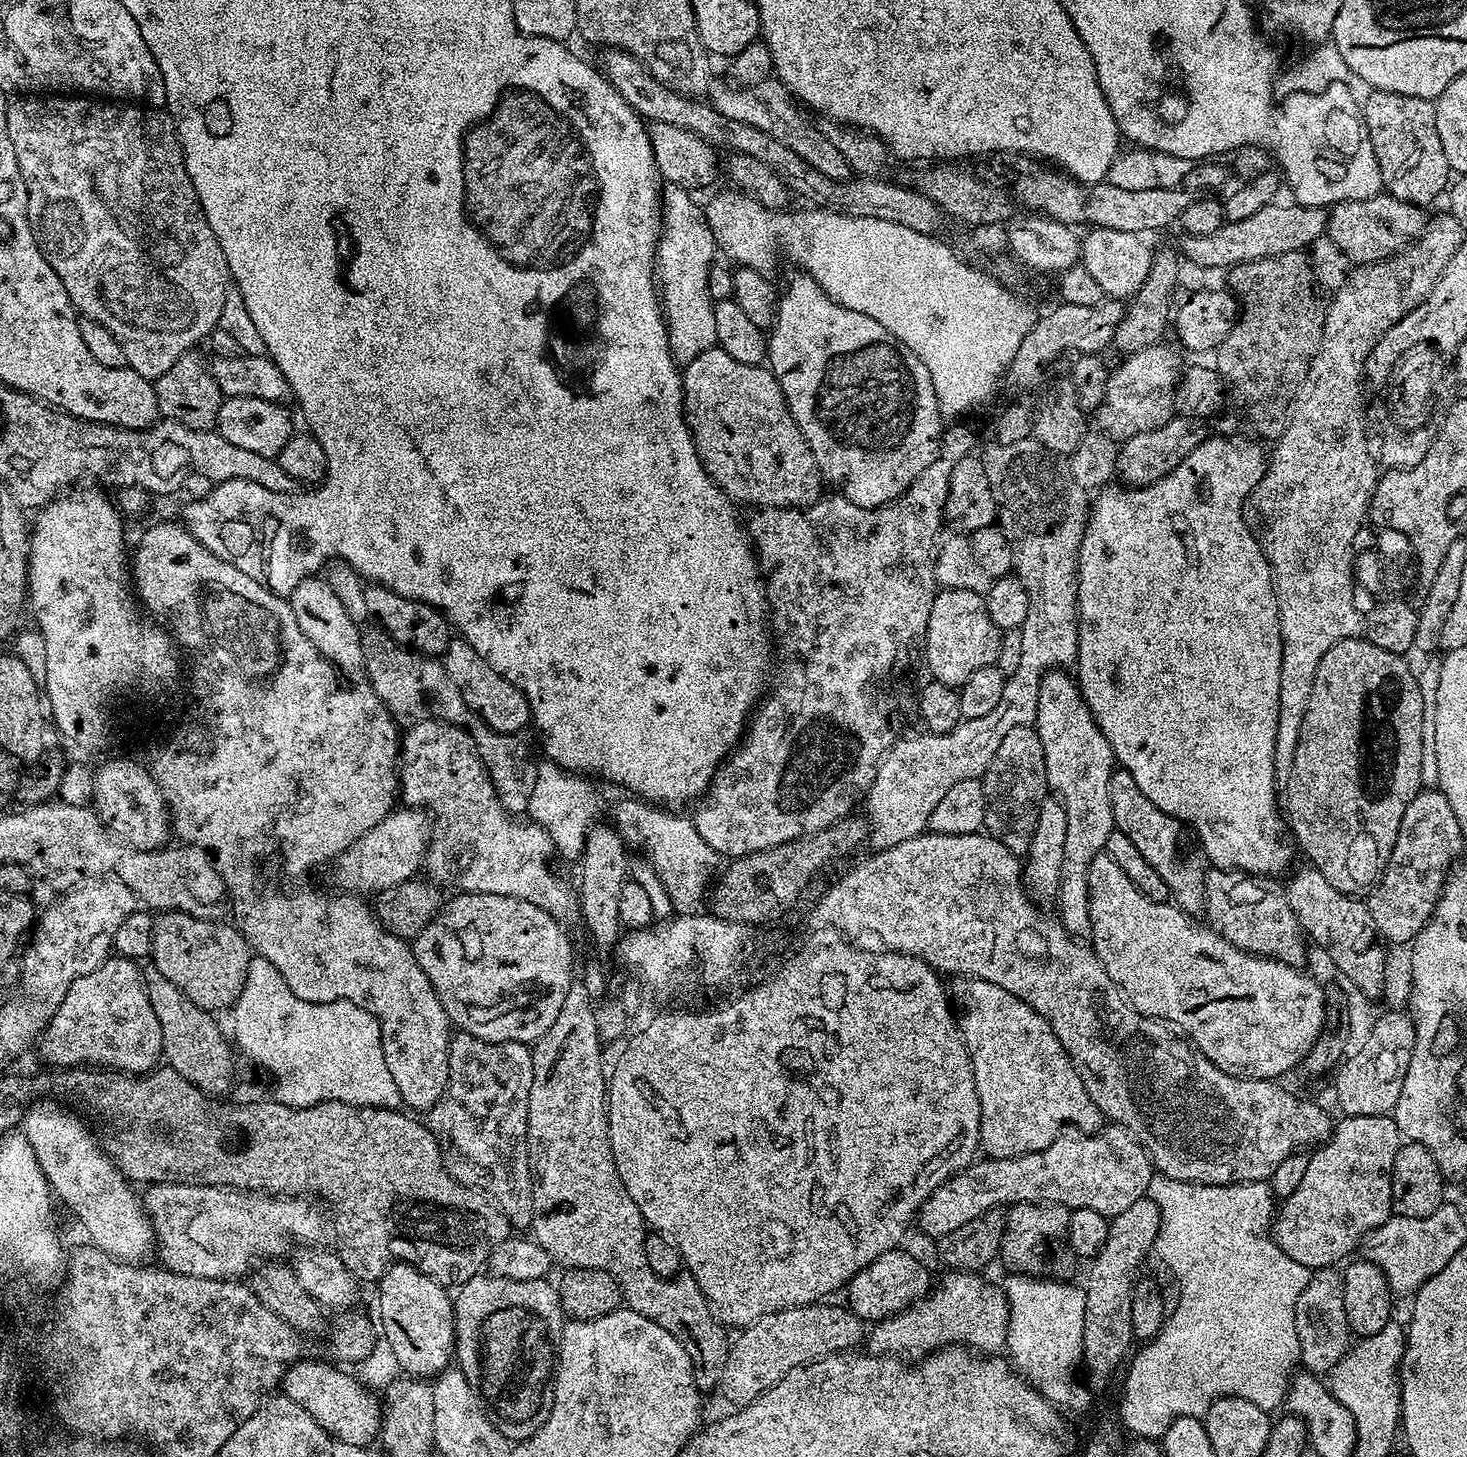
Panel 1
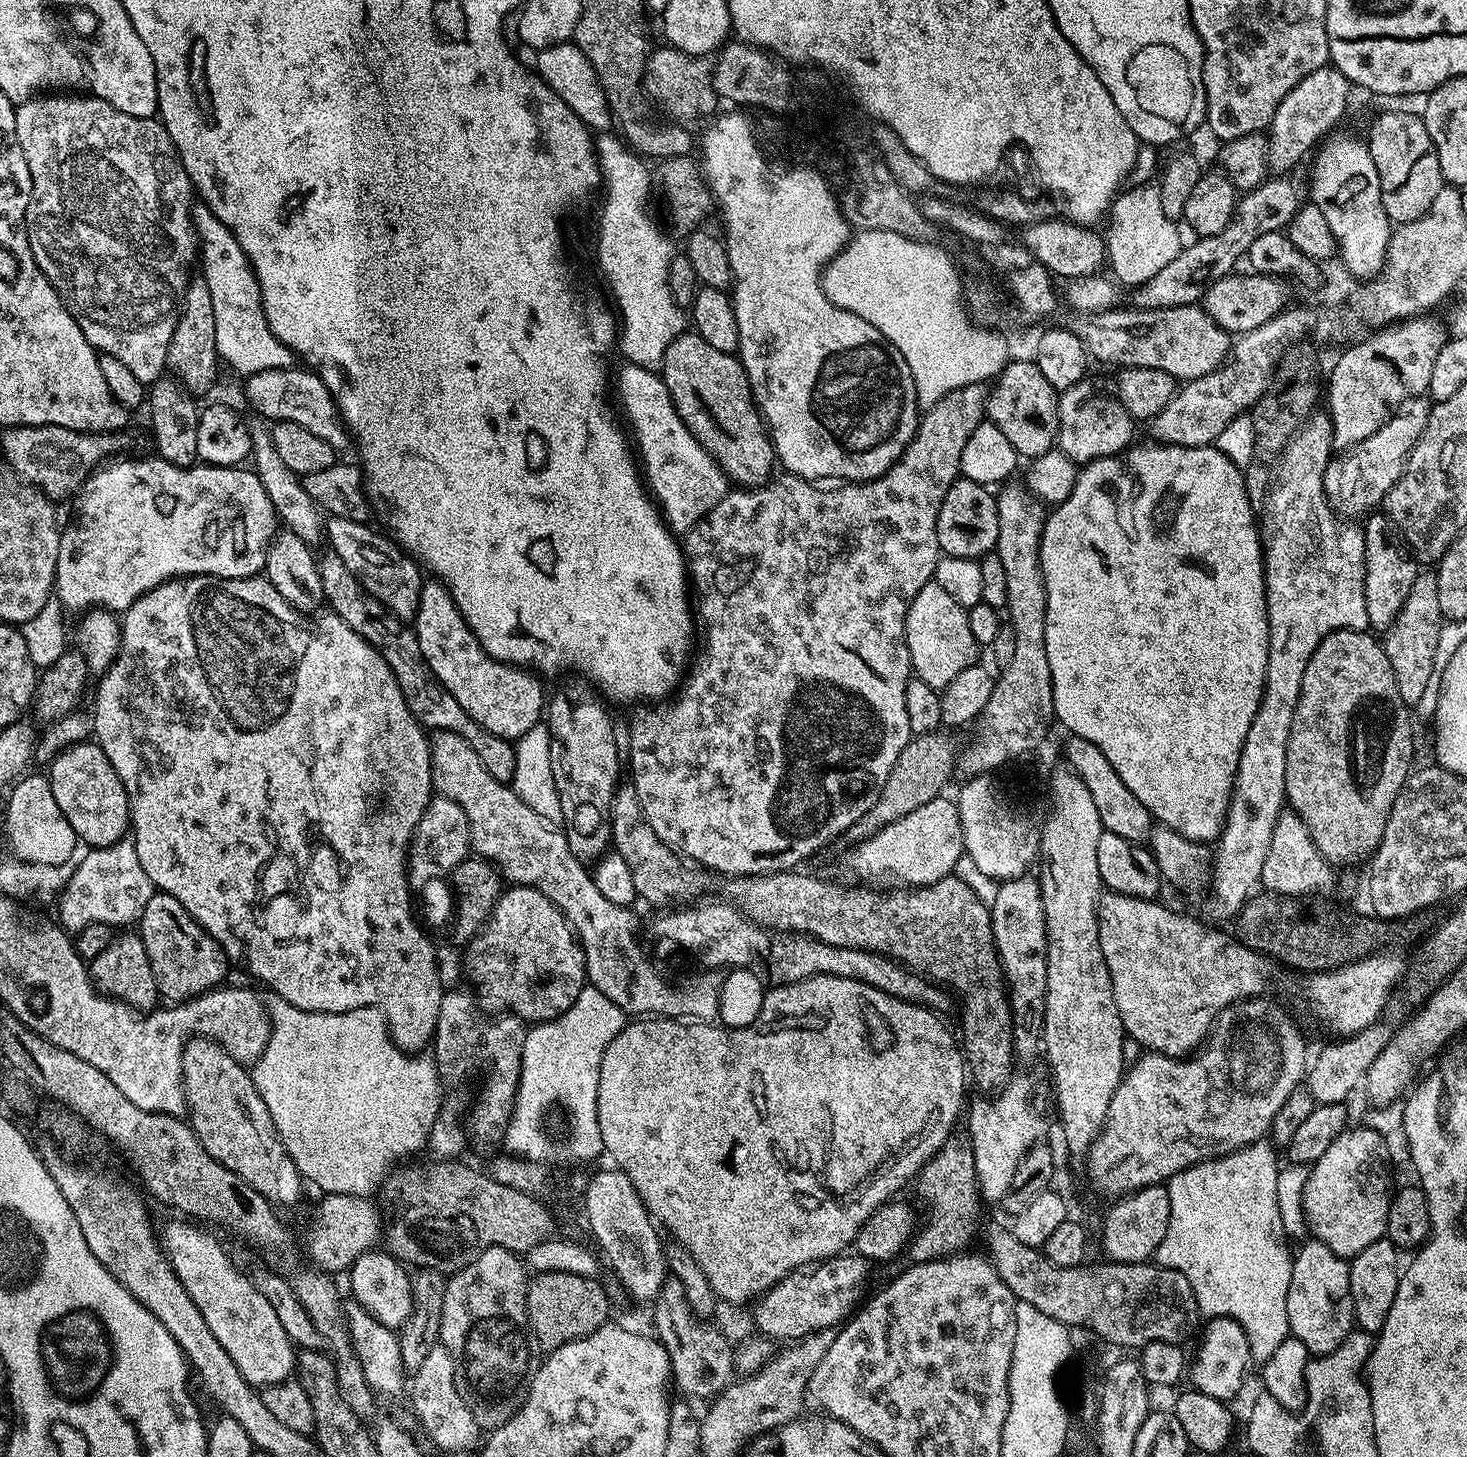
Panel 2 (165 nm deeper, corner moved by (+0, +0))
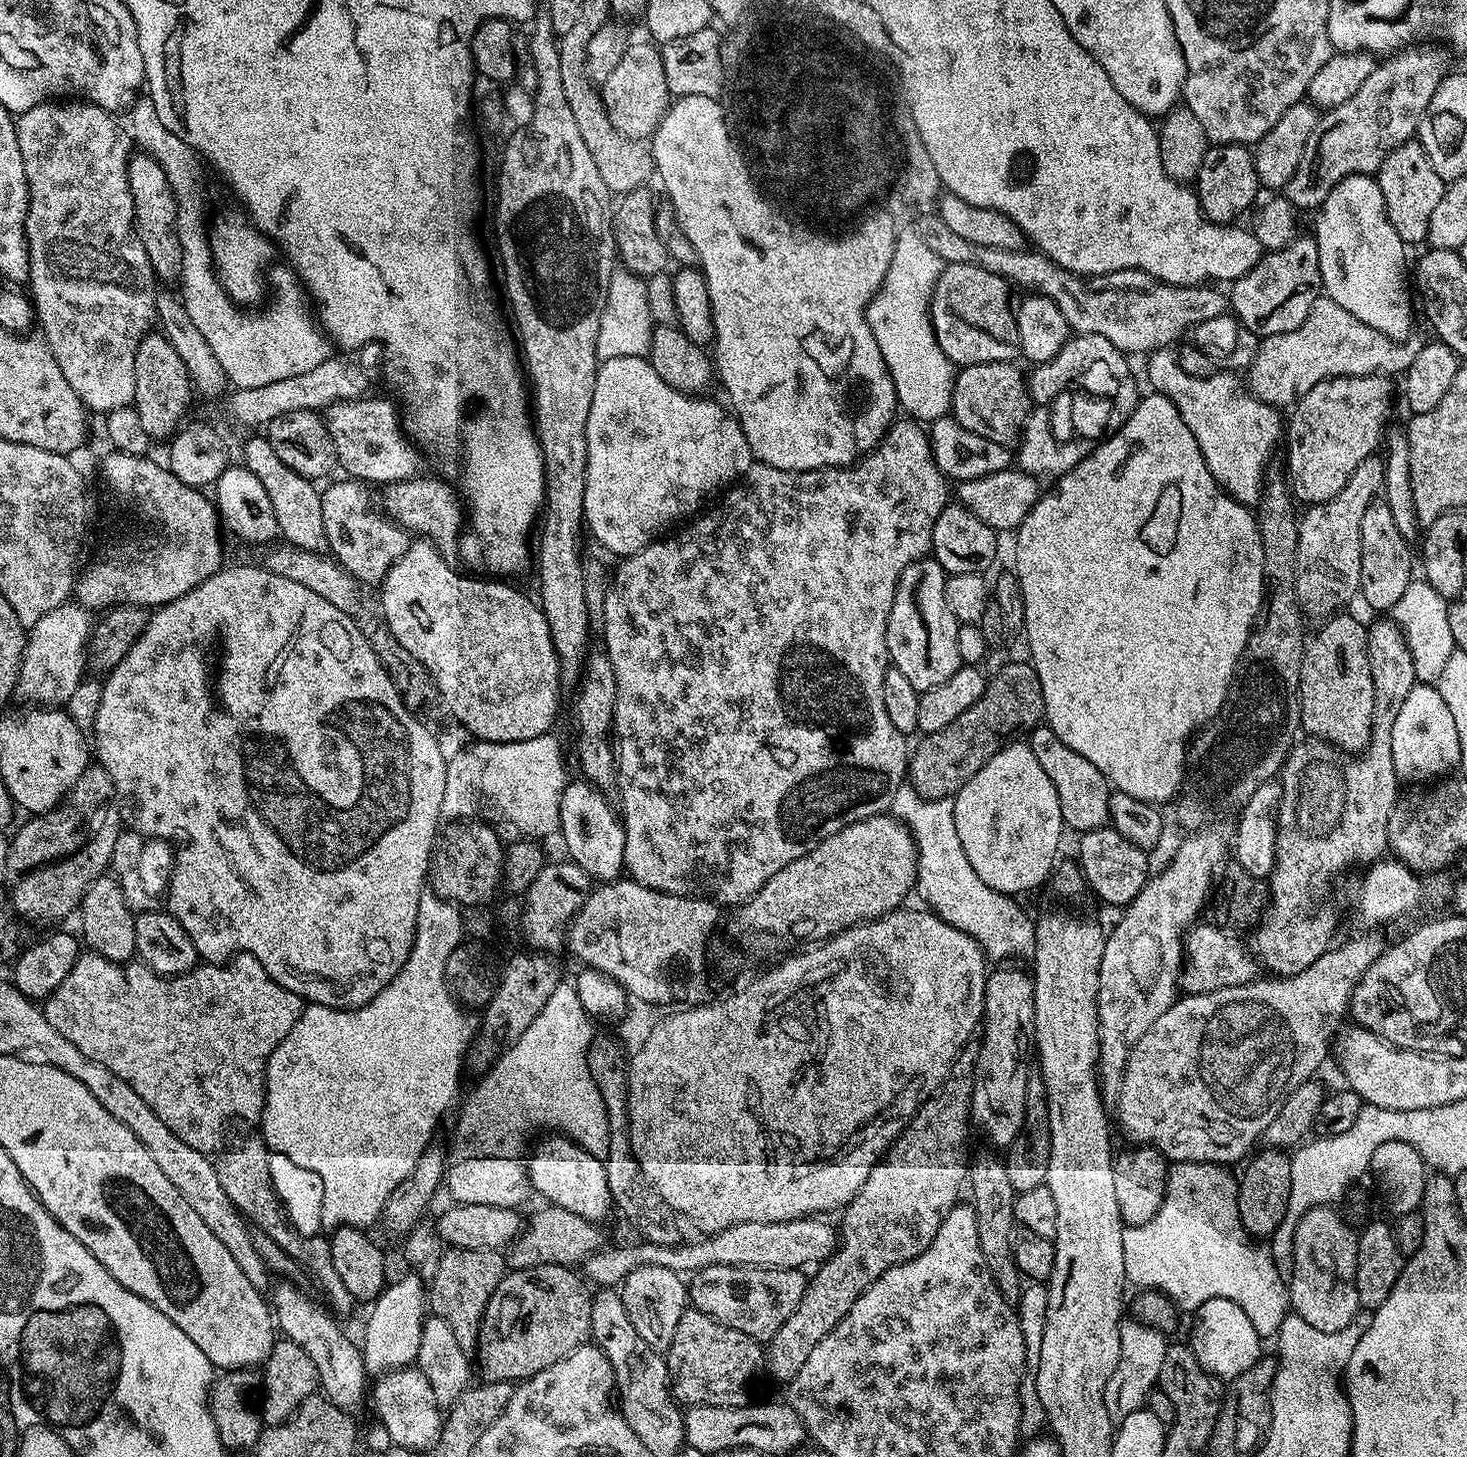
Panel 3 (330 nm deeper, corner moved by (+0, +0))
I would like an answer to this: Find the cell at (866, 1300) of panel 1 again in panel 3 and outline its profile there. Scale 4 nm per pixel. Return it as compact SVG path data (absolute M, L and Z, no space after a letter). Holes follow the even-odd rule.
M712 1265L695 1273L687 1285L691 1307L702 1314L722 1322L727 1328L742 1330L742 1334L753 1336L756 1340L767 1342L778 1334L782 1322L794 1314L798 1302L802 1302L804 1292L808 1288L809 1277L803 1276L801 1269L759 1268L746 1265Z

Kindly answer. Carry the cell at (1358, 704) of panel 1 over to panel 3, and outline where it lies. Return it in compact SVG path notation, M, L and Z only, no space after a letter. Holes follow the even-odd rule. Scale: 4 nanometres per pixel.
M1333 615L1316 632L1316 637L1307 641L1304 657L1300 663L1300 727L1309 737L1325 740L1328 744L1340 749L1344 754L1359 754L1368 747L1372 737L1372 715L1374 714L1374 678L1370 674L1370 658L1368 657L1368 628L1360 620L1352 616Z

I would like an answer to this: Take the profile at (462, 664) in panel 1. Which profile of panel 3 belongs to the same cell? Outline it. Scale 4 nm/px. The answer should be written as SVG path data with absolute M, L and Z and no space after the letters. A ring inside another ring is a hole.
M427 538L413 539L408 545L406 554L402 554L402 558L398 558L398 562L394 562L394 566L390 566L390 570L384 575L384 579L379 585L380 608L384 611L383 623L394 634L394 638L398 638L398 642L402 646L406 646L406 650L410 650L410 654L414 654L414 658L418 658L418 662L422 662L422 666L426 666L426 670L432 676L432 682L438 696L440 692L445 706L452 711L453 718L466 731L473 732L473 737L477 741L490 743L525 742L526 739L538 738L539 735L551 733L554 728L552 723L556 720L556 707L560 704L560 688L562 689L560 659L556 656L550 626L546 622L539 603L533 597L531 600L530 597L523 596L518 589L511 588L508 585L511 583L501 582L496 578L475 580L472 576L463 576L462 573L455 572L448 564L451 563L436 549L436 545L431 540Z

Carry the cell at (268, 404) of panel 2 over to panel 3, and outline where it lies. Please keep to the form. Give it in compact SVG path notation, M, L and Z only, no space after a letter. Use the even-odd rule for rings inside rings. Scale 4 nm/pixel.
M368 399L339 400L323 409L326 428L334 438L339 467L345 468L351 479L369 486L413 479L419 473L416 471L420 468L421 453L405 433L401 413L388 400Z

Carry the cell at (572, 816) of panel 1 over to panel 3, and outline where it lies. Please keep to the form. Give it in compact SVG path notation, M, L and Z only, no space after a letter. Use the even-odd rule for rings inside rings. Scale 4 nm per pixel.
M553 733L546 735L539 735L538 738L526 739L525 742L514 743L490 743L488 741L475 741L472 745L458 751L453 757L452 755L447 759L447 774L446 774L446 789L443 794L441 815L448 820L466 820L469 819L480 806L482 798L488 798L489 802L518 830L522 831L525 837L543 840L542 838L559 833L561 822L561 794L564 792L564 787L568 783L566 777L566 770L564 768L564 760L560 750L560 744Z

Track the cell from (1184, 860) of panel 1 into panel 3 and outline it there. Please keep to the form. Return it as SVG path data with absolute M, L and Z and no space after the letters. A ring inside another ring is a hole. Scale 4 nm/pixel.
M1047 726L1033 728L1026 742L1030 746L1030 750L1034 750L1034 758L1038 758L1042 770L1046 770L1046 778L1050 778L1050 782L1054 782L1054 790L1058 790L1058 806L1062 806L1062 818L1065 825L1071 831L1073 828L1076 834L1105 827L1109 823L1108 811L1113 789L1110 787L1108 779L1102 774L1102 770L1098 770L1098 766L1094 766L1094 762L1086 762L1086 758L1082 758L1082 754L1074 754L1074 750L1070 750L1070 746L1066 746L1062 742L1062 738L1058 738L1058 734L1054 734L1054 730Z

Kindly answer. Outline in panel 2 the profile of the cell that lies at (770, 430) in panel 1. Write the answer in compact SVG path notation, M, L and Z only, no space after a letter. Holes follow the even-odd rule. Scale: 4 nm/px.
M685 330L674 338L667 347L662 367L664 385L682 418L682 422L698 438L701 446L719 462L728 474L729 481L740 488L758 488L773 479L778 461L772 445L772 437L760 414L760 407L752 397L752 387L748 381L746 370L740 365L733 353L714 350L714 346L702 342L702 338L694 330Z

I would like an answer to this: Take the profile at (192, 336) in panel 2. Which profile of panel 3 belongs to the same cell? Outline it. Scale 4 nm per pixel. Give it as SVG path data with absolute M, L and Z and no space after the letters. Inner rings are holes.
M136 154L128 162L128 181L130 194L134 198L134 222L136 233L146 250L146 258L150 258L152 275L157 281L175 285L182 270L182 246L178 246L176 233L176 199L172 193L170 182L166 182L166 174L162 174L162 166L154 162L147 154Z

